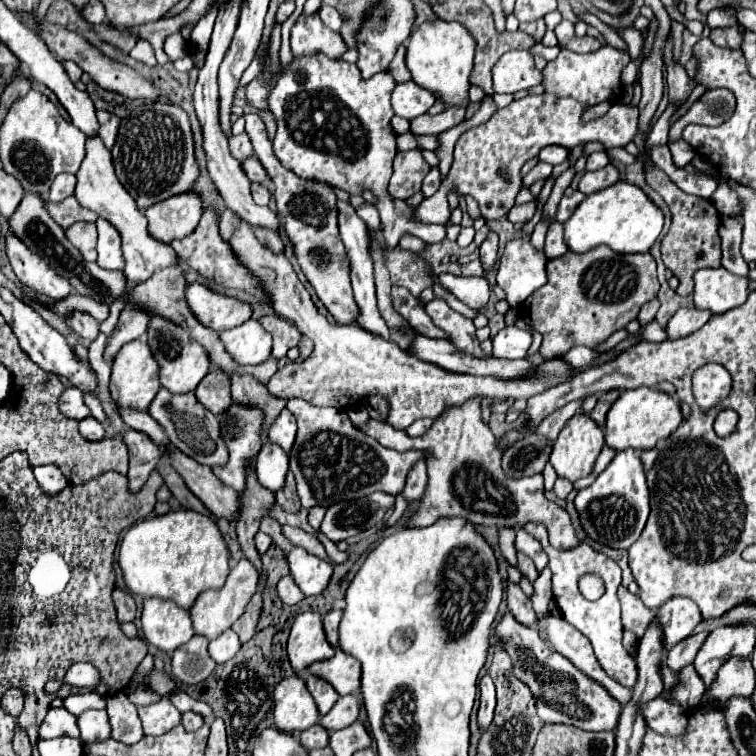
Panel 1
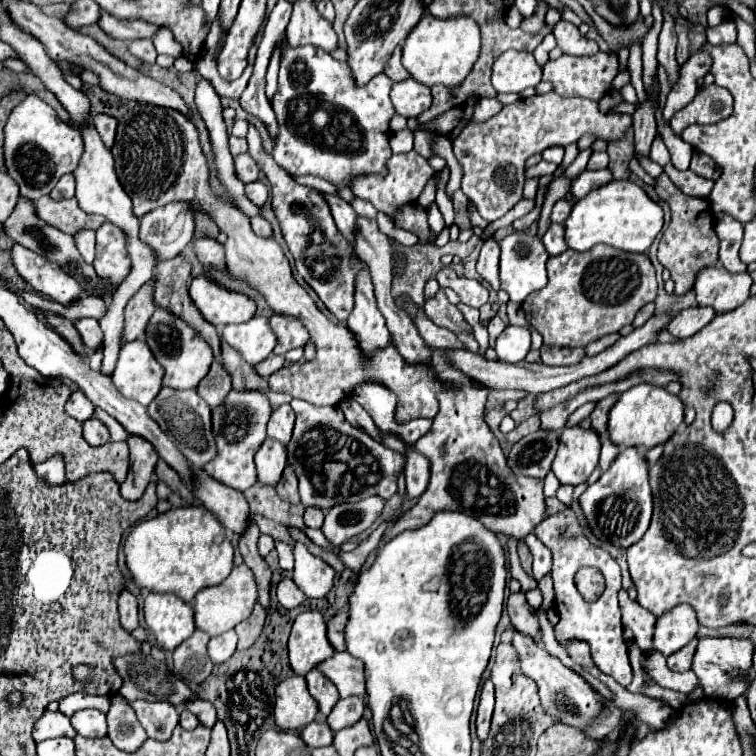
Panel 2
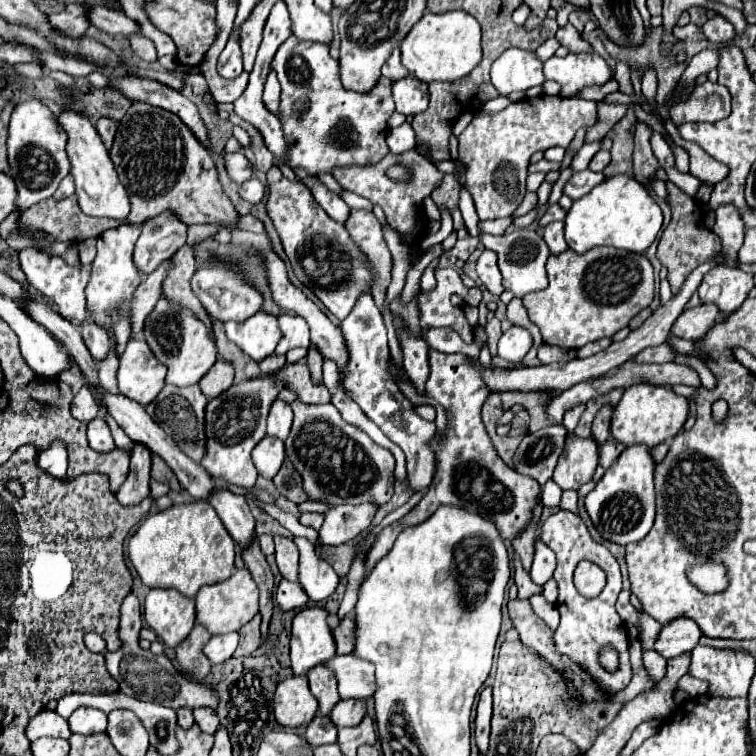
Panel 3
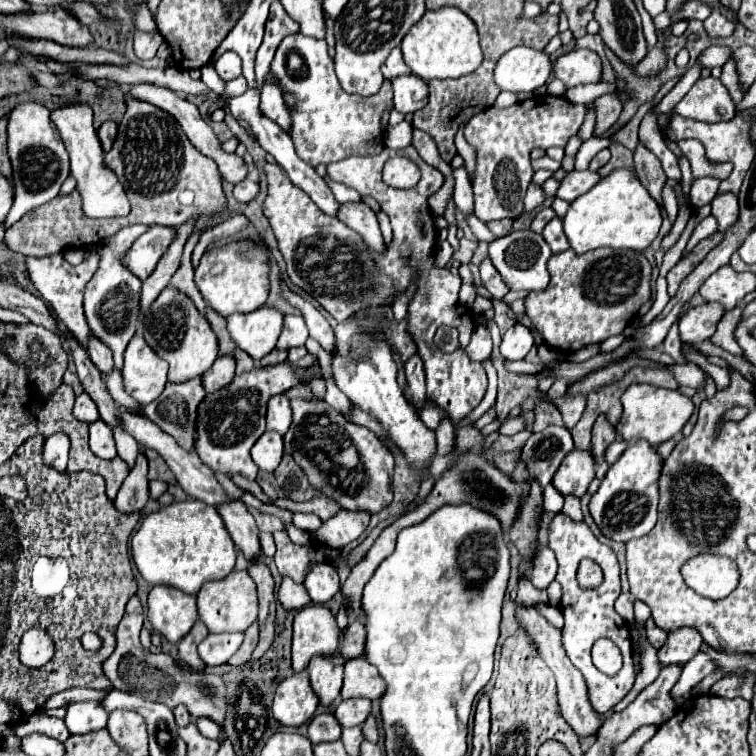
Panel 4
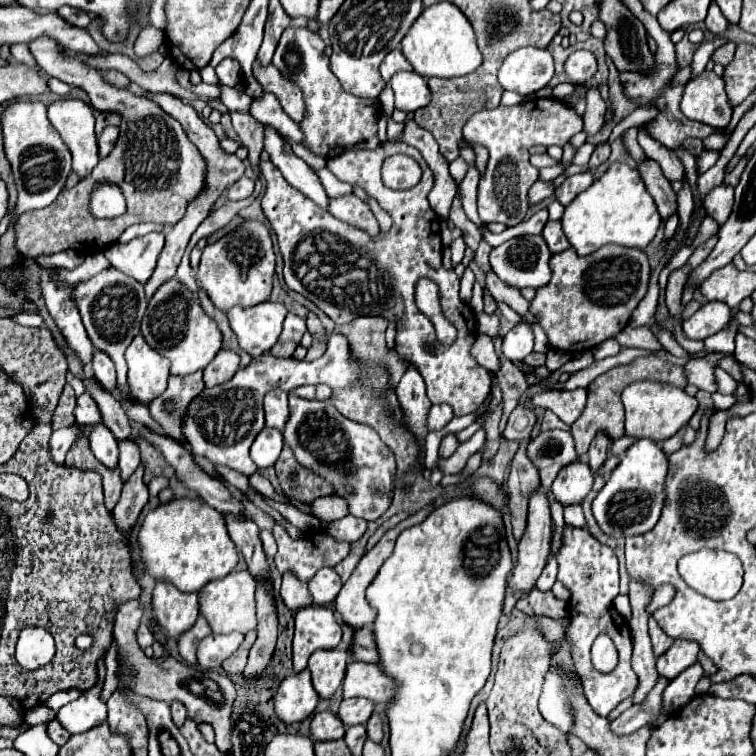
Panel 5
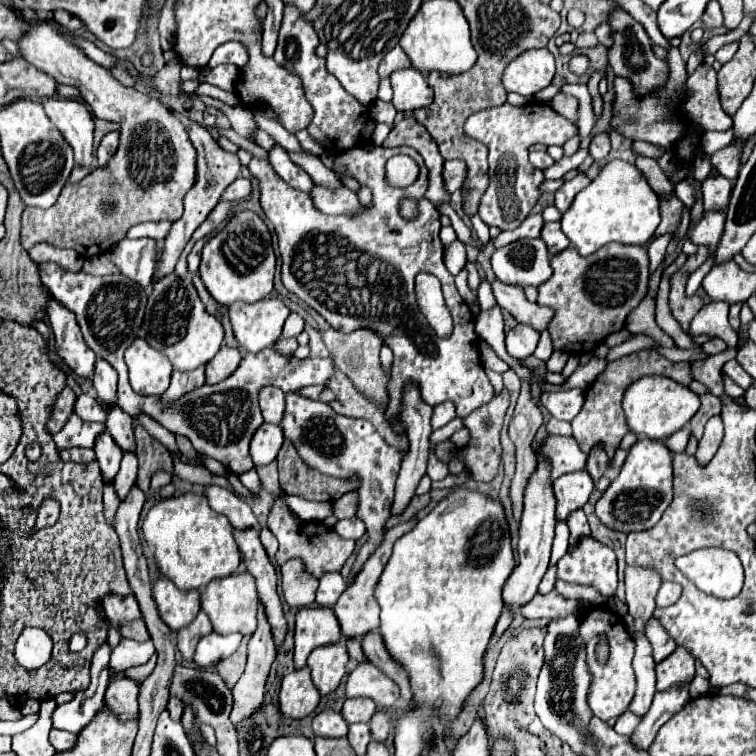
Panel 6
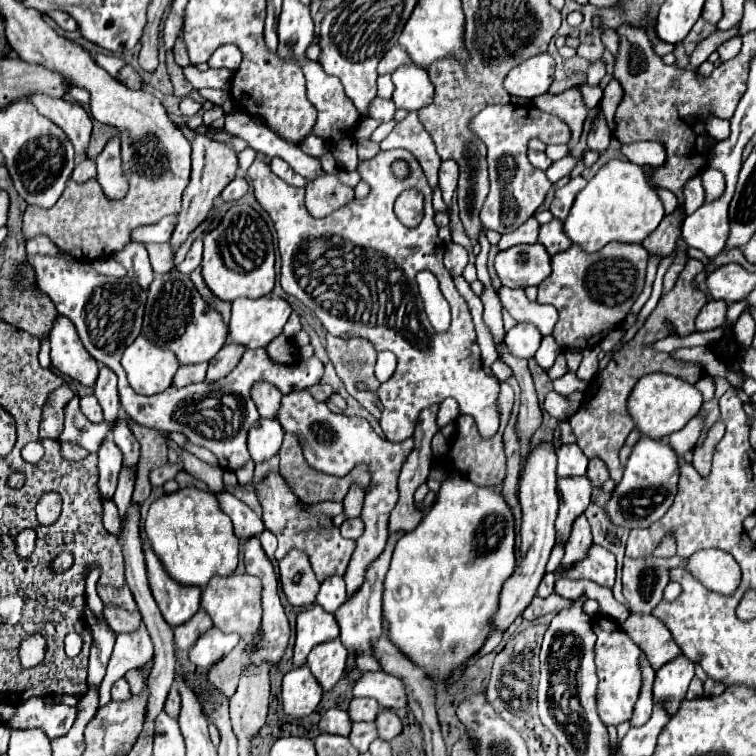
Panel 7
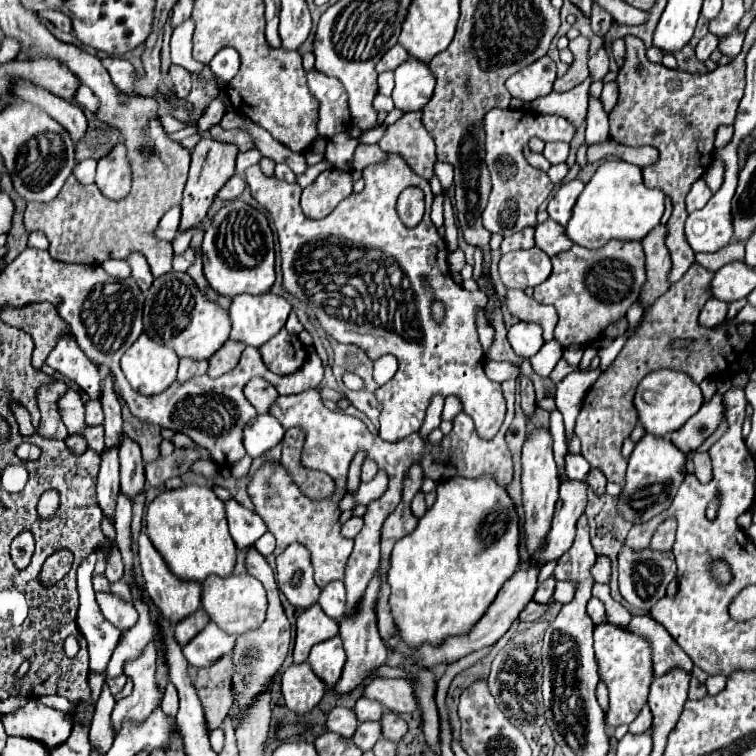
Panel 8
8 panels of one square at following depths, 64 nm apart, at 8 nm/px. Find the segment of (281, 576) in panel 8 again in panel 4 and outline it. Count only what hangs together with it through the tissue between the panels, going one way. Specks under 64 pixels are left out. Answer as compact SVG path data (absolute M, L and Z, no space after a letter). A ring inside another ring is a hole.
M284 578L280 584L280 590L278 590L278 602L286 610L300 610L310 604L310 596L302 584L296 584L294 580Z

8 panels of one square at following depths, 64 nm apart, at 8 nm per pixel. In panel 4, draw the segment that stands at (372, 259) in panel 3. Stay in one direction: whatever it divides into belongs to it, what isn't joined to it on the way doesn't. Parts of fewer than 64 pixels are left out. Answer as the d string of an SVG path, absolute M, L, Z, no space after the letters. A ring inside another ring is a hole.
M342 204L338 218L348 228L356 230L370 250L374 250L376 254L384 254L386 244L384 244L382 234L380 234L378 218L368 204Z

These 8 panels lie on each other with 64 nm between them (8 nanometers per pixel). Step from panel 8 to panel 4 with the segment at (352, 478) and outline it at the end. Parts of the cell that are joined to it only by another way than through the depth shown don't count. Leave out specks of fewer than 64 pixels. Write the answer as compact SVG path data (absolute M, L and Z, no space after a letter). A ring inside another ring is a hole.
M316 494L312 500L302 502L302 504L292 502L292 500L288 500L288 498L284 498L284 500L279 498L275 500L272 499L272 502L280 506L280 508L288 508L288 510L292 510L292 512L312 512L312 514L320 516L322 520L328 520L328 516L334 516L334 514L338 512L338 508L340 508L340 506L336 506L334 500L330 500L330 498L326 498L326 496L320 496L320 494Z

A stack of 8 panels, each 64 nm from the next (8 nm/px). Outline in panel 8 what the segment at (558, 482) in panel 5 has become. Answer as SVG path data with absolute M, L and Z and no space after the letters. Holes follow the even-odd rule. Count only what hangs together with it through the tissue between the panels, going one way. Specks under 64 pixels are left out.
M564 480L560 484L560 498L556 504L556 514L552 520L552 530L548 534L548 546L542 554L538 554L538 562L544 564L548 560L560 558L574 540L576 520L584 514L588 502L588 484Z

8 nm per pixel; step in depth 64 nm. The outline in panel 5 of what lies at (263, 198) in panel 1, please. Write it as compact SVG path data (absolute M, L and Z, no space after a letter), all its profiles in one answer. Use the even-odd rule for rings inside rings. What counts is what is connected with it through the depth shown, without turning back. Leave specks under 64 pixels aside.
M242 176L236 184L232 184L228 188L228 198L230 200L246 200L252 196L252 192L254 192L254 180Z

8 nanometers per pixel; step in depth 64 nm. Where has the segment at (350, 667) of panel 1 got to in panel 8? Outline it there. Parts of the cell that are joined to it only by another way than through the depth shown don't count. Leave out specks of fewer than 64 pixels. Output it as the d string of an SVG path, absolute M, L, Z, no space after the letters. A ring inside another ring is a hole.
M374 678L364 686L362 696L378 700L390 712L414 712L416 702L412 688L402 678Z

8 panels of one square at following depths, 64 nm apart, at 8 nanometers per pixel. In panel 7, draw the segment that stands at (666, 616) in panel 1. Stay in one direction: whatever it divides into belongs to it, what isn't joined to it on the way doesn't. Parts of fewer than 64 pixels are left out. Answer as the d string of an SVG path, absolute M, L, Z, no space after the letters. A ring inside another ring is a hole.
M680 654L680 658L674 658L670 664L666 662L656 672L654 690L652 690L654 700L666 702L668 712L676 714L692 678L694 678L694 662L688 660L684 654Z

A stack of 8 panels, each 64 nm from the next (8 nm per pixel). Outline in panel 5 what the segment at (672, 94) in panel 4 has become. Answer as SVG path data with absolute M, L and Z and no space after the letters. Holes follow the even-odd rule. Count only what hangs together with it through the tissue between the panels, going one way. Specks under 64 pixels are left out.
M719 36L715 37L715 39L712 41L701 43L701 46L694 53L693 60L691 63L692 68L691 78L694 78L699 74L701 74L705 70L706 65L714 50L716 50L716 48L726 43L728 43L728 40L725 38L721 38ZM637 108L634 110L634 112L632 112L613 128L607 143L611 144L616 138L620 137L630 127L639 127L640 125L656 117L658 114L659 110L656 108ZM590 142L582 144L582 146L578 148L578 152L574 154L574 164L578 164L578 166L588 166L588 160L590 160L594 148L596 148L596 144L590 144Z

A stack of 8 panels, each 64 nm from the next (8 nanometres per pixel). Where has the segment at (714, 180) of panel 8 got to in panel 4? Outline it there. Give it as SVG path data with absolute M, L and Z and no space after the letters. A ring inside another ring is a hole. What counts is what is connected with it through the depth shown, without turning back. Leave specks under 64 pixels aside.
M722 194L712 200L712 216L718 220L718 232L726 234L738 220L740 220L740 210L738 210L738 200L734 194Z

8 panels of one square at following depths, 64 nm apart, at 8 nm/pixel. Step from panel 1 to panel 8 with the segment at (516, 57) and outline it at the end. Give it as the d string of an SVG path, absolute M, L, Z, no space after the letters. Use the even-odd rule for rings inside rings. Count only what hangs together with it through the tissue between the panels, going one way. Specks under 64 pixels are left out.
M544 56L524 70L518 70L506 80L506 88L512 98L520 98L522 102L532 102L540 96L552 92L552 84L556 80L556 64L550 56Z

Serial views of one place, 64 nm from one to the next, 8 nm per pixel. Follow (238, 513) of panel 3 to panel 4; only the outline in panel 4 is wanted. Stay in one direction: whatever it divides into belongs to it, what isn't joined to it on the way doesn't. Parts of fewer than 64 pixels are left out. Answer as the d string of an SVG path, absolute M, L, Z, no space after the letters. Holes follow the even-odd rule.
M228 500L220 506L216 506L216 510L222 516L226 530L230 532L234 544L244 552L244 556L248 560L256 558L260 554L258 528L256 528L254 516L248 512L246 504L242 500Z

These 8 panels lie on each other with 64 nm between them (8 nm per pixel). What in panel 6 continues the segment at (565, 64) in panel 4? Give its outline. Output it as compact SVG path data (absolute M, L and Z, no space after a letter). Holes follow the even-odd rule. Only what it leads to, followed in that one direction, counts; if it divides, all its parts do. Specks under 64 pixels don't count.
M574 54L568 66L570 66L570 72L574 72L576 76L582 76L582 74L588 72L590 60L588 60L588 56L584 56L584 54Z

